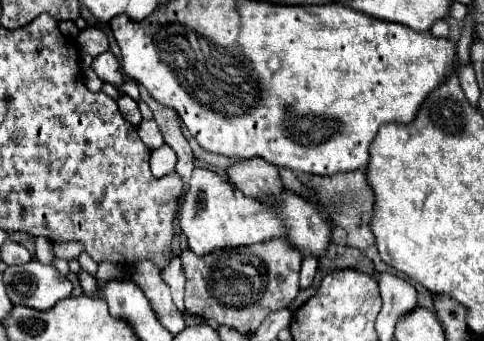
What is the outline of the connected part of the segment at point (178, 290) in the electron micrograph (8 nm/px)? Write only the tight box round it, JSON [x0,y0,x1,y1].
[162,253,188,315]

